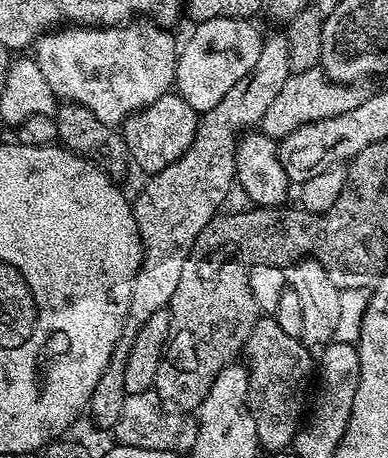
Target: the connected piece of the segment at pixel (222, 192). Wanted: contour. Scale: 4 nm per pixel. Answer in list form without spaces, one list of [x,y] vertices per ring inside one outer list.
[[[282,31],[268,35],[261,46],[261,58],[255,69],[241,78],[233,90],[222,93],[216,99],[219,101],[198,117],[195,137],[189,148],[171,165],[152,175],[147,180],[148,184],[140,190],[139,197],[134,197],[135,221],[143,243],[143,261],[133,282],[133,294],[129,298],[121,338],[117,338],[109,366],[98,379],[91,395],[89,416],[91,412],[91,420],[97,427],[111,430],[119,419],[122,403],[128,396],[125,390],[126,363],[137,333],[149,318],[153,318],[153,314],[157,314],[157,310],[170,305],[177,291],[177,282],[181,282],[185,258],[189,258],[189,250],[193,250],[197,242],[197,234],[201,234],[201,230],[205,230],[205,226],[222,209],[219,207],[226,202],[231,184],[233,188],[236,183],[235,148],[240,135],[262,125],[265,110],[273,106],[277,94],[281,94],[285,82],[292,75],[286,35]]]

